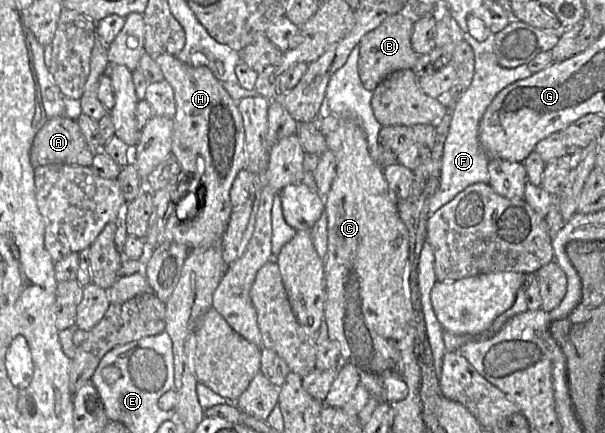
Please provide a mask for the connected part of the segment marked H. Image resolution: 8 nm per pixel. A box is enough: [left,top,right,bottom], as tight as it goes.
[155,54,246,249]

